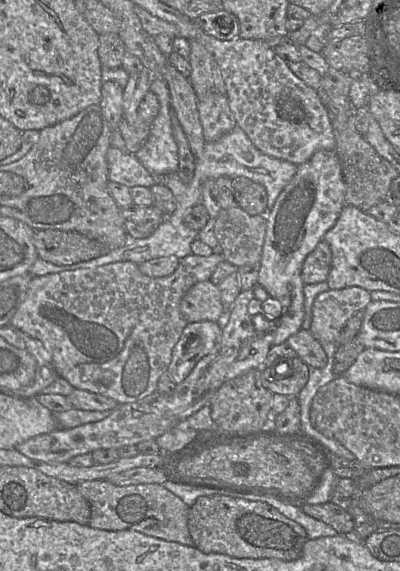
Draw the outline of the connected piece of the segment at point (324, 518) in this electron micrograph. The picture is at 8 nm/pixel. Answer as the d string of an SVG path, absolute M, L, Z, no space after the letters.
M327 502L318 505L304 503L299 506L305 514L331 526L338 534L353 536L354 520L346 510L338 505Z

